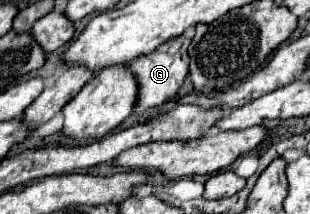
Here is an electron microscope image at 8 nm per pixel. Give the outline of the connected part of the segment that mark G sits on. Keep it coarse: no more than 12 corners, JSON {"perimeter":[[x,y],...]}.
{"perimeter":[[191,36],[131,62],[137,114],[175,98],[189,72]]}

